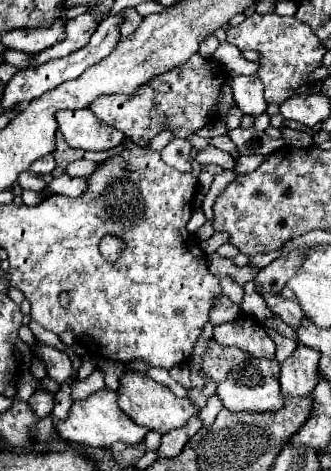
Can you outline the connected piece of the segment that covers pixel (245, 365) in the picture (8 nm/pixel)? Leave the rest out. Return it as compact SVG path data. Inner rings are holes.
M250 358L238 366L232 368L228 378L218 384L216 394L220 396L224 408L238 412L268 412L268 410L280 410L284 406L282 390L280 390L280 362L278 360L266 360L266 358Z

